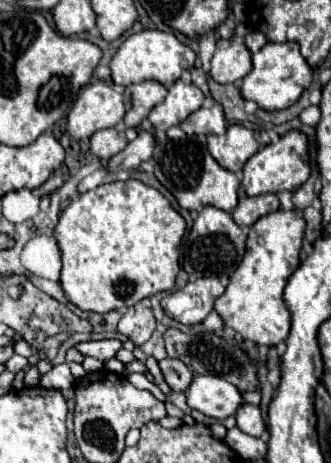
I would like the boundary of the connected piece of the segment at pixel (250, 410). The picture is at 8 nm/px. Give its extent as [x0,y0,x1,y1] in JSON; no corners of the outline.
[236,405,266,437]

